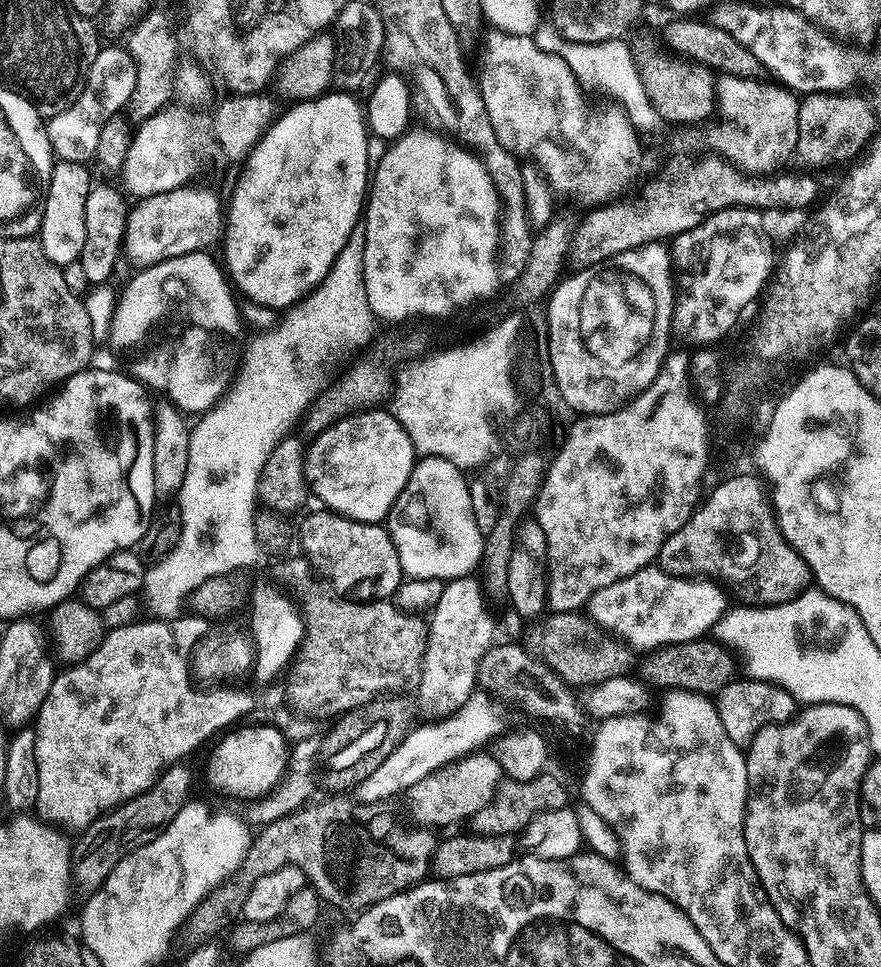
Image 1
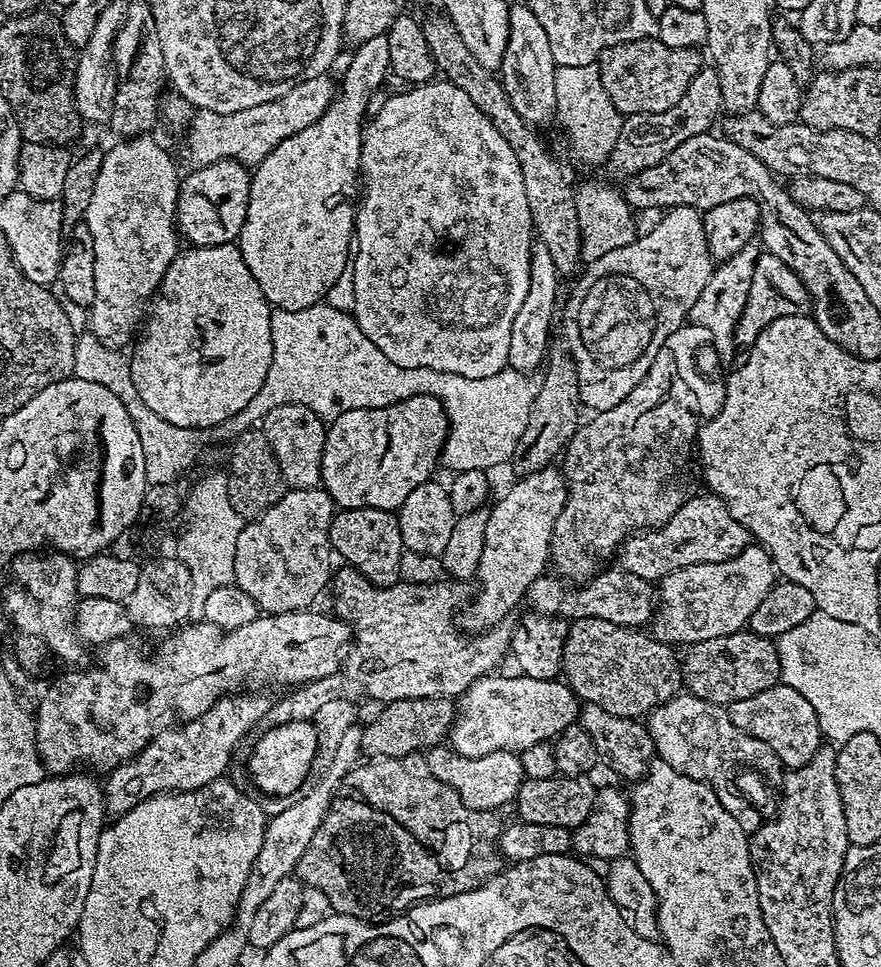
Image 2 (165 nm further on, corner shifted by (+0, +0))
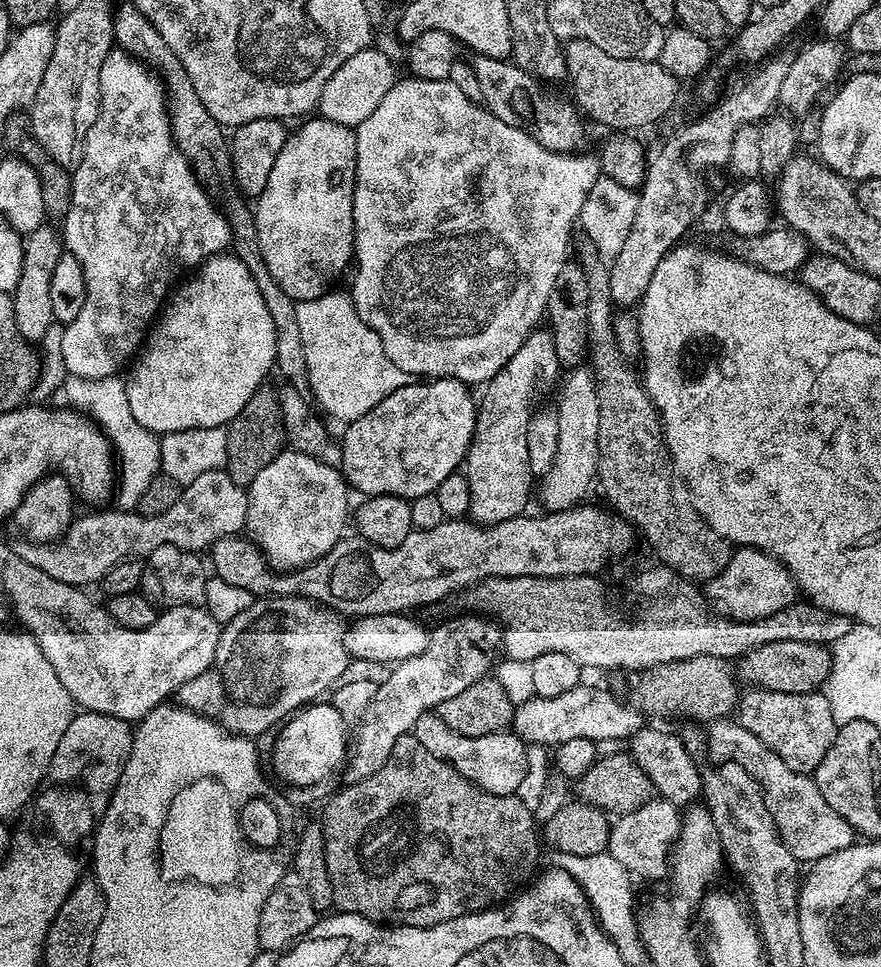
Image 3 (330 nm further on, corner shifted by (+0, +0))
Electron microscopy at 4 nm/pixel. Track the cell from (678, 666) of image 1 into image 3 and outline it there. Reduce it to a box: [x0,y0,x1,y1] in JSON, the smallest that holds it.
[738,640,832,694]

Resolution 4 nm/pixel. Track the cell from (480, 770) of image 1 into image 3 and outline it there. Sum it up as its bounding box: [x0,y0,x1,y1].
[414,711,528,796]

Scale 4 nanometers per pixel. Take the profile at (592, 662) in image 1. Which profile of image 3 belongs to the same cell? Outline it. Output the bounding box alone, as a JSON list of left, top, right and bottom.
[630,656,742,722]

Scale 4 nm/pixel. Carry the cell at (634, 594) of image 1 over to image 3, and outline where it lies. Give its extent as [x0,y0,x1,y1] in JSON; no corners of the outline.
[702,546,798,620]

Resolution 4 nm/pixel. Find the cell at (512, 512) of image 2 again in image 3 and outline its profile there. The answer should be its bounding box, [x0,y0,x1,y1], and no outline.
[538,367,598,512]

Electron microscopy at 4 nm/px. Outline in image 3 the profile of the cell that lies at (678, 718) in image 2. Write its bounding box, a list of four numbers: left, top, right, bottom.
[706,718,858,862]

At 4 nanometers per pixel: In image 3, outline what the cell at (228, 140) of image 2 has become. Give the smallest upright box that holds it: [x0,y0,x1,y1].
[319,46,398,130]

